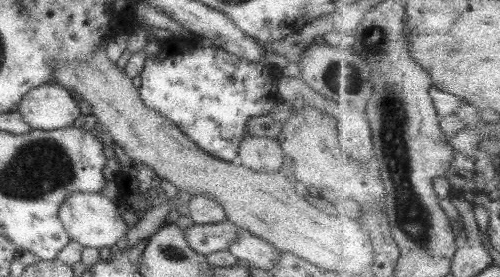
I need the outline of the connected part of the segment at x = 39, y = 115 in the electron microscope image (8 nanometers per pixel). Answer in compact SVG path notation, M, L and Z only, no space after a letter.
M51 82L25 94L17 111L31 128L41 130L72 126L81 116L78 102L68 90Z

